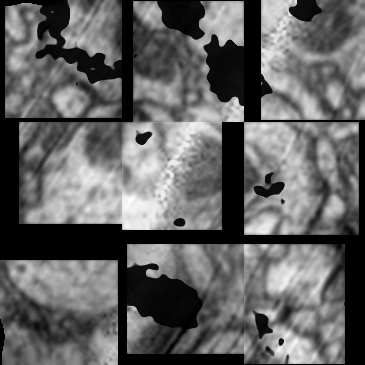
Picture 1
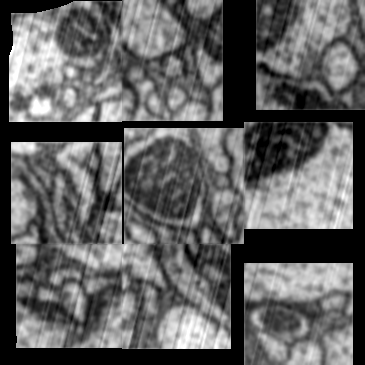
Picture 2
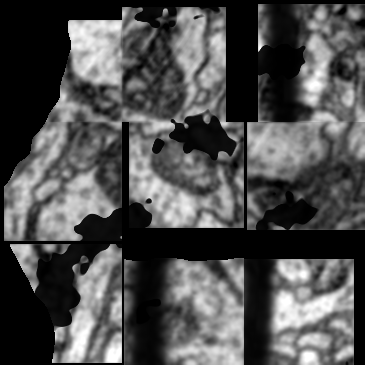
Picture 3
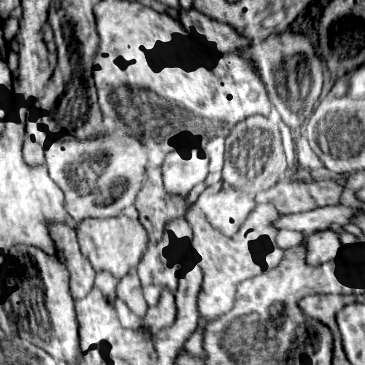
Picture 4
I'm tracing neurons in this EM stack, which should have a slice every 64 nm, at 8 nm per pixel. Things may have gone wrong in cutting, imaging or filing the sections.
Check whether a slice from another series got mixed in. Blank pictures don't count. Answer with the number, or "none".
4

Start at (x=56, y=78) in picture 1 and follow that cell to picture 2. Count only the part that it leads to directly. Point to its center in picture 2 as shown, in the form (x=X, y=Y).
(x=355, y=39)

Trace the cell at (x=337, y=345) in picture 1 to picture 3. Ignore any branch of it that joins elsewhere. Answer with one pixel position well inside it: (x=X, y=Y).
(x=309, y=360)

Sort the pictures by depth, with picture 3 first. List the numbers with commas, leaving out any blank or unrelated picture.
3, 2, 1

